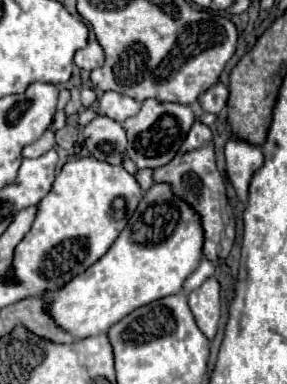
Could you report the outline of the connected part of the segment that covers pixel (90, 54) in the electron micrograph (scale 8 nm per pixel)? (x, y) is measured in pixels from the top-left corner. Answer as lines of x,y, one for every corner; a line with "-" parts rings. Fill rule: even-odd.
90,41
86,47
76,51
74,63
80,69
86,69
86,71
102,67
104,65
104,49
102,49
102,45
98,41

